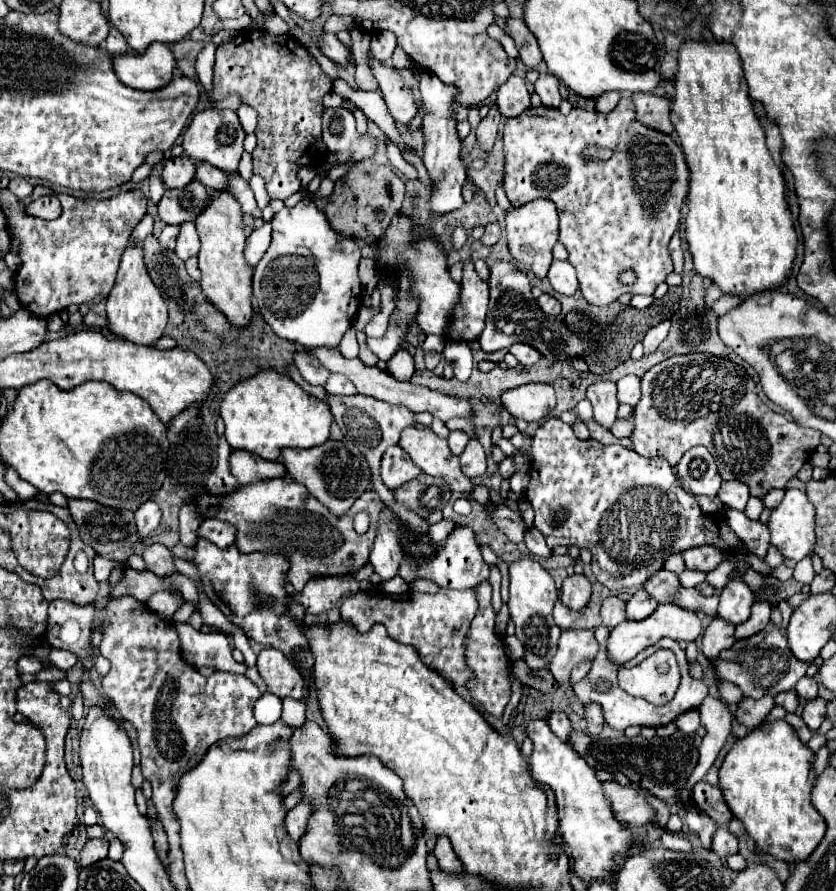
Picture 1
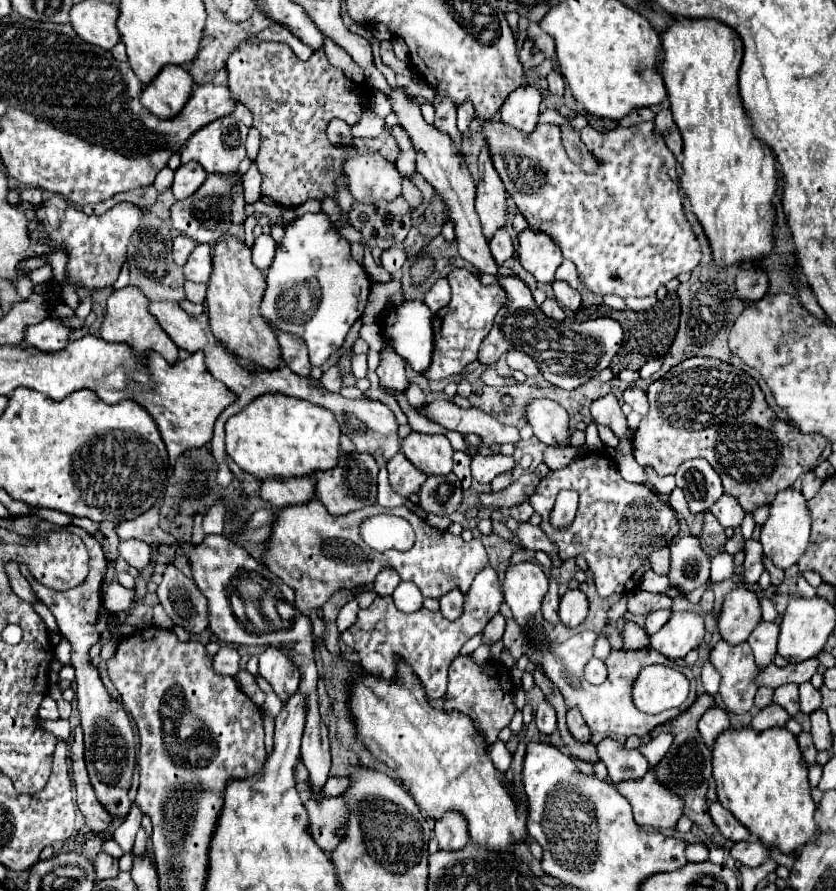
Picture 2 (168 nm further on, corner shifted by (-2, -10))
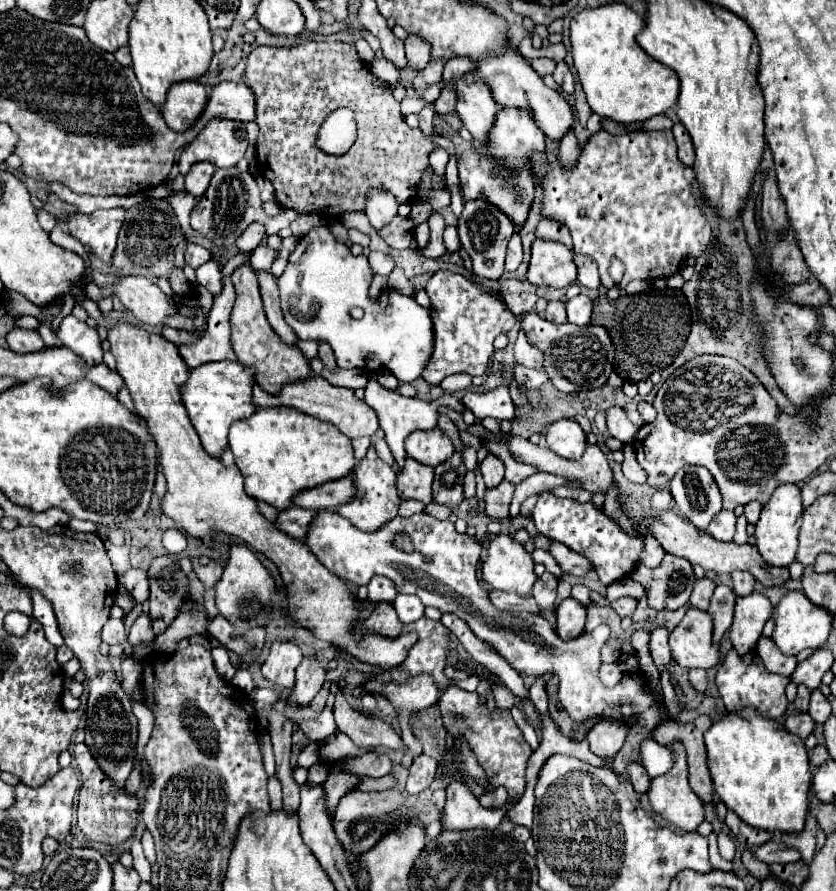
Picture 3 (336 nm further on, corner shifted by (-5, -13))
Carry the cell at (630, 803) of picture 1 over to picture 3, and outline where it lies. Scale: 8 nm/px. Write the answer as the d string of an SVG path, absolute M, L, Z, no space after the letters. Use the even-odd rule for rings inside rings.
M675 742L673 750L675 750L675 766L667 774L657 776L657 778L651 780L651 786L647 790L647 798L649 798L649 804L651 804L653 812L659 818L663 818L665 822L669 822L669 824L673 824L673 826L677 826L685 832L693 832L705 818L703 804L687 784L687 760L685 760L685 752L683 752L681 744Z

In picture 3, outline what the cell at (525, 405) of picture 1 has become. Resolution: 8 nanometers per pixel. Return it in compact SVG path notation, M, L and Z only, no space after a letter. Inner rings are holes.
M559 418L547 426L547 448L567 460L579 460L587 446L585 432L575 420Z

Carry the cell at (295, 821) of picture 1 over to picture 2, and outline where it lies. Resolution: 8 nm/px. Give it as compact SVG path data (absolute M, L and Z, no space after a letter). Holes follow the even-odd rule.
M344 797L314 801L308 799L306 811L310 815L310 833L322 851L330 853L348 831L348 809Z

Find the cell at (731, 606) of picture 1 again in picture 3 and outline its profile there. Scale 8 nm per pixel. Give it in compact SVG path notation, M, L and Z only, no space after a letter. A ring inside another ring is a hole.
M753 592L745 598L737 598L729 638L739 654L745 654L755 648L761 630L771 614L773 614L771 602L759 592Z

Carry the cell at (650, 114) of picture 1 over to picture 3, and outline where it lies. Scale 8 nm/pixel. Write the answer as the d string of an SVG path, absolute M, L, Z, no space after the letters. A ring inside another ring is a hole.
M675 124L671 130L673 130L673 136L675 136L677 148L679 148L679 160L685 166L691 166L693 164L693 158L695 158L695 152L693 152L693 142L691 142L685 126L683 124Z

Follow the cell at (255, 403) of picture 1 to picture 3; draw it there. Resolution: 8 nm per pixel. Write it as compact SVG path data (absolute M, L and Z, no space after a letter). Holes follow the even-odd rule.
M277 406L277 408L257 408L249 418L237 420L229 428L229 448L235 456L235 464L241 470L245 478L245 492L257 500L263 500L275 508L289 508L291 496L295 496L299 490L319 486L329 480L339 480L351 472L353 466L357 466L357 460L353 456L351 440L335 426L325 420L319 420L311 414L305 414L301 410L289 408L289 406Z

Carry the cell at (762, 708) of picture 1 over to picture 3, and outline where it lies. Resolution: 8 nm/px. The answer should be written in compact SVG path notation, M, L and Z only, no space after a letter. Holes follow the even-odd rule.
M801 712L801 714L793 714L793 716L787 716L787 720L783 722L783 726L791 732L791 734L797 734L801 740L805 740L811 732L813 732L813 718L807 714L807 712Z

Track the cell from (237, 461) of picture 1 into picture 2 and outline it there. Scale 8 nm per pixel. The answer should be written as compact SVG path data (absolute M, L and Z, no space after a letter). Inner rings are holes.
M312 477L266 479L262 481L260 495L276 509L284 509L286 505L302 505L314 499L314 479Z

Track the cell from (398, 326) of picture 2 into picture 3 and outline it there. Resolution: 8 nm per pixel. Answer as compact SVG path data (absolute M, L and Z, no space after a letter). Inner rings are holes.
M327 226L311 228L303 238L299 238L297 248L293 250L285 272L279 278L281 292L281 310L285 322L295 330L301 340L327 342L337 358L339 368L357 368L363 372L375 372L385 366L399 382L413 382L421 378L425 364L433 354L433 322L427 308L417 304L413 296L401 296L389 290L389 296L369 300L369 286L373 280L373 270L367 262L367 256L353 256L349 246L337 242ZM351 308L363 308L365 316L361 320L353 320L349 316Z

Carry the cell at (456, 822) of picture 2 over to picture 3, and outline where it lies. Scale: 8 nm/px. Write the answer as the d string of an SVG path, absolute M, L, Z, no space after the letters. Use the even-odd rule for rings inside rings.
M459 780L447 786L447 802L441 814L441 830L497 828L503 808L483 808L473 792Z

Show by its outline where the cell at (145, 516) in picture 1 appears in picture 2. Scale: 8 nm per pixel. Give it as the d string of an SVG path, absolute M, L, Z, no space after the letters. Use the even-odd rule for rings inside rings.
M138 539L122 541L118 549L120 549L120 555L128 561L128 565L132 565L136 571L142 571L150 561L150 545L144 541L138 541Z

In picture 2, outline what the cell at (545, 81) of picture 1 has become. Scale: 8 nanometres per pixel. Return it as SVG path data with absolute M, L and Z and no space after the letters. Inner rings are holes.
M552 71L548 77L548 89L550 93L554 95L564 95L564 81L562 81L562 75L558 71Z

